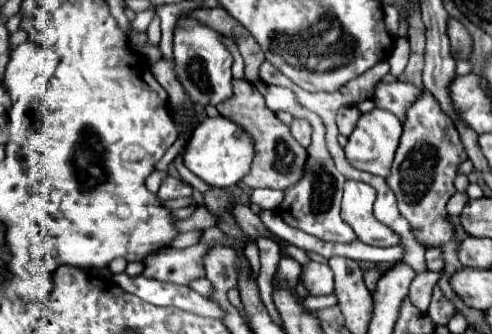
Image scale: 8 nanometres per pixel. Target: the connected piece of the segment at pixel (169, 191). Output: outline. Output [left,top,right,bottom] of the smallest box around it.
[158,177,192,201]

